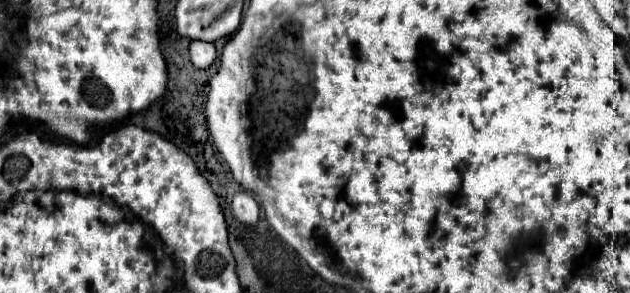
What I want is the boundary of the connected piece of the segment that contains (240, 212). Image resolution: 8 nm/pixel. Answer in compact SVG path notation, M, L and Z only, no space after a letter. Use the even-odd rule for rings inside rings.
M245 191L235 193L231 209L233 209L233 217L239 223L243 223L245 227L255 227L257 225L257 221L259 221L259 205L253 199L251 193L245 193Z

